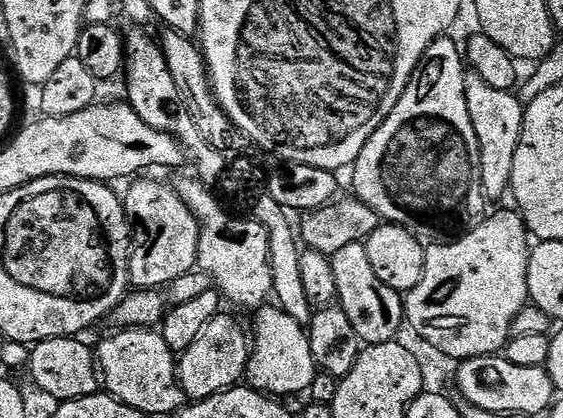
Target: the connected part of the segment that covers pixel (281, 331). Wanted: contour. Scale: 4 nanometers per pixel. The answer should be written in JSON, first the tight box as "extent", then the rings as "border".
{"extent":[244,304,316,396],"border":[[[267,304],[257,307],[255,314],[258,315],[254,318],[252,353],[250,356],[250,363],[246,365],[246,372],[244,375],[245,381],[248,383],[250,389],[260,390],[267,396],[282,396],[278,394],[305,395],[314,382],[316,373],[307,327],[294,320],[288,312],[282,310],[282,307],[277,304]]]}

